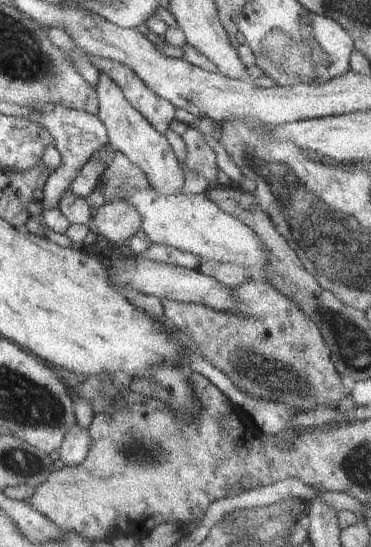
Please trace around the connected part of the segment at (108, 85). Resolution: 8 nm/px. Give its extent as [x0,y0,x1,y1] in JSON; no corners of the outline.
[96,73,185,195]

